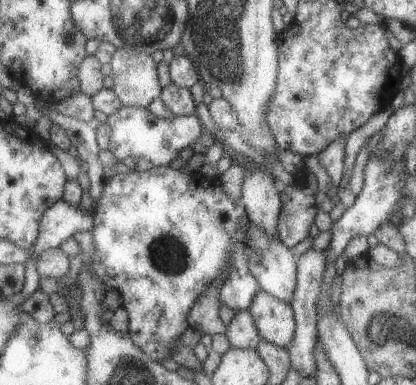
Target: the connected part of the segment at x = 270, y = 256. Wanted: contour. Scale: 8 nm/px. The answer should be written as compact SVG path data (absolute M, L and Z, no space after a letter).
M249 223L243 236L245 236L245 240L239 243L247 258L247 268L253 274L253 278L257 280L260 290L289 304L296 288L296 257L289 252L289 248L282 244L275 234L267 234L263 228L259 228L255 224Z

